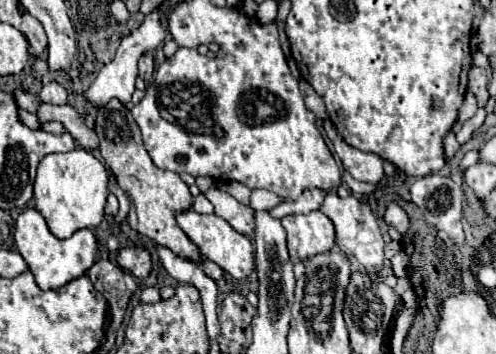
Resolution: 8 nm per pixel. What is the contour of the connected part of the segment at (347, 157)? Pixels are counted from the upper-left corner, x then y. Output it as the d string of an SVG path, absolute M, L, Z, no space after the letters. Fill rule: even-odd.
M327 119L325 121L325 131L329 135L329 139L333 141L335 145L335 151L339 155L339 159L343 161L343 167L347 173L353 175L353 179L357 181L367 181L367 183L377 183L385 177L383 173L383 159L375 153L365 153L365 151L359 151L351 145L347 145L341 135L335 131L333 123Z

